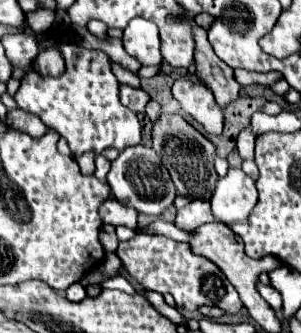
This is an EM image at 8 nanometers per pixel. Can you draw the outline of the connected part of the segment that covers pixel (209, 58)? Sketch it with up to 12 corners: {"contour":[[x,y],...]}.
{"contour":[[189,19],[195,39],[195,75],[225,109],[239,97],[233,69]]}

